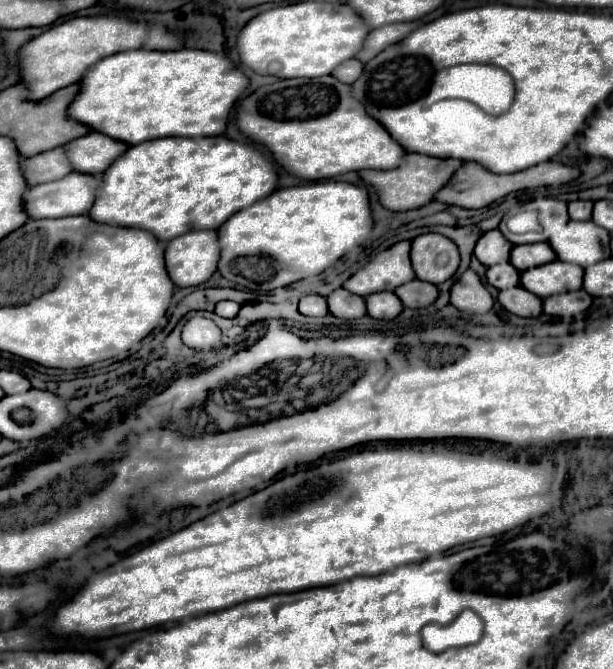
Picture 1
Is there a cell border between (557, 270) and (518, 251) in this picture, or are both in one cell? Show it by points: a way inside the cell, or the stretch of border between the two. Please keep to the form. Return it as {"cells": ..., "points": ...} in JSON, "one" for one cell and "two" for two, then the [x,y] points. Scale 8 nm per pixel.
{"cells":"two","points":[[521,274],[528,269],[551,263],[557,258]]}

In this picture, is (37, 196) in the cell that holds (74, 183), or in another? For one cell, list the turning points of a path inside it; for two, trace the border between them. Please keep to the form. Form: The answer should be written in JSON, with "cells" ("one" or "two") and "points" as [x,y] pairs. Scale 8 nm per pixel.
{"cells":"one","points":[[55,185]]}

